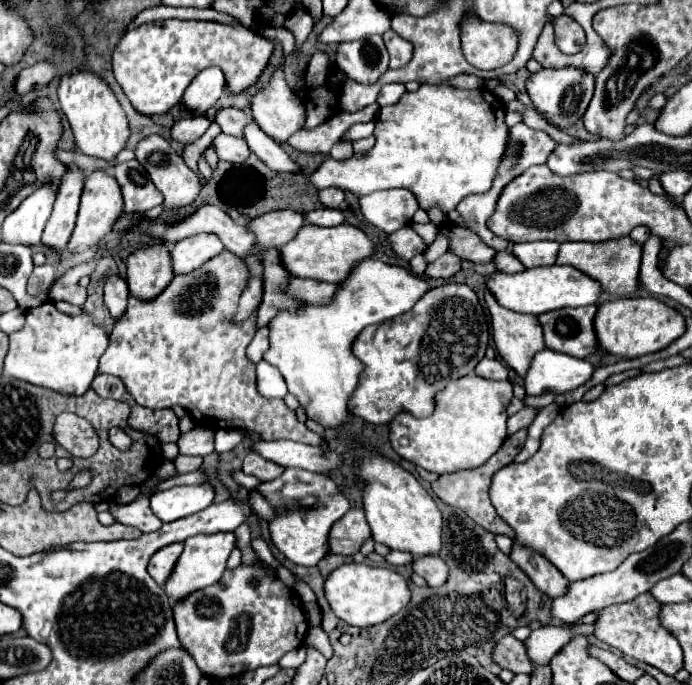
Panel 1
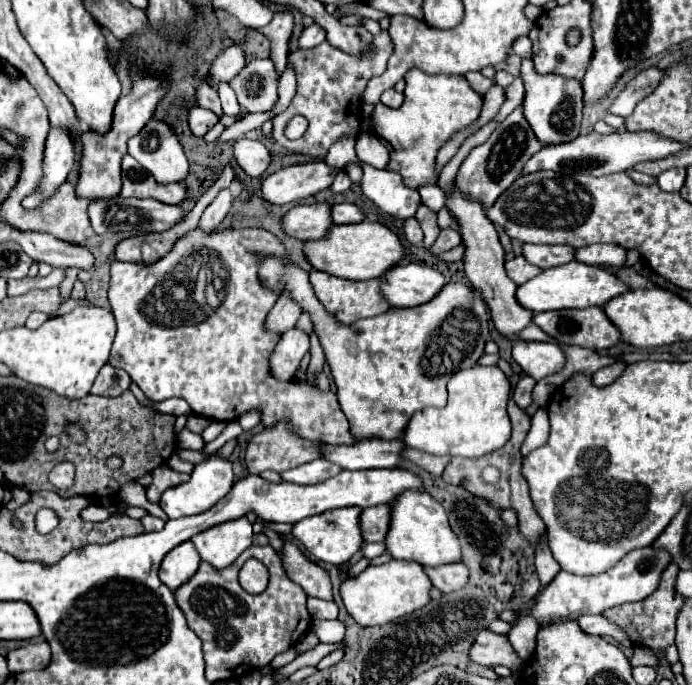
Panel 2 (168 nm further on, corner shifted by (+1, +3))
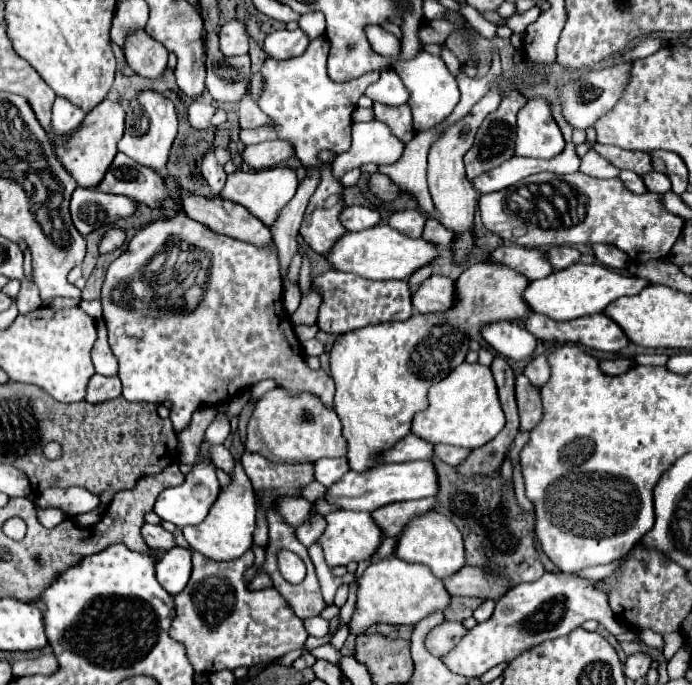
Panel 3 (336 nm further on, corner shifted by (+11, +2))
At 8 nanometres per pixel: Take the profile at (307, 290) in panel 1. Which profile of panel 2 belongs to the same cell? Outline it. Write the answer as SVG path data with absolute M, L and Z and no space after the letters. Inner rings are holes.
M313 270L313 290L329 314L341 322L377 316L391 306L381 298L377 280L353 282Z

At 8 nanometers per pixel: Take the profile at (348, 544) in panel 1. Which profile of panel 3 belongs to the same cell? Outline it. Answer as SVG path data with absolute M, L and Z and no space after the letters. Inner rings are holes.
M425 497L425 499L415 499L415 501L403 501L403 503L391 503L385 505L377 511L373 511L373 519L381 525L385 537L395 537L401 535L407 523L419 515L429 513L435 507L435 497Z

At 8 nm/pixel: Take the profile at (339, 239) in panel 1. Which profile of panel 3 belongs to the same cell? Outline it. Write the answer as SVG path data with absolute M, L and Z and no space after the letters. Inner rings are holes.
M379 223L361 233L345 233L327 255L327 261L339 271L357 273L369 279L409 279L417 269L431 265L437 255L439 247L435 243L425 241L423 237L407 237L397 229L391 229L387 223Z

